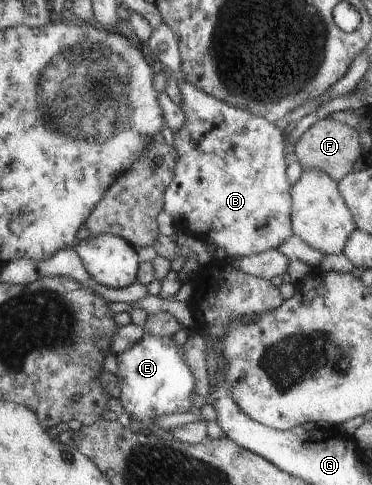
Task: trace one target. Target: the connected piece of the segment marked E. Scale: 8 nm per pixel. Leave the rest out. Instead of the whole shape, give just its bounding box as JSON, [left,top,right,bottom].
[116,336,194,429]

